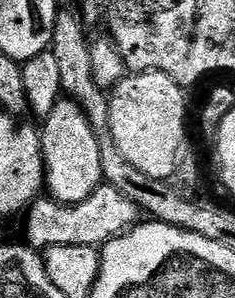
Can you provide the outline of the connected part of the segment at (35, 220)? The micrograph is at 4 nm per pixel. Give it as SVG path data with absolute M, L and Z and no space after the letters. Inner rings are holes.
M100 184L85 200L72 206L57 202L50 196L40 196L27 207L26 245L37 251L48 250L50 246L61 244L81 244L101 248L106 242L119 238L122 234L140 225L141 211L129 196L121 196L117 188Z

